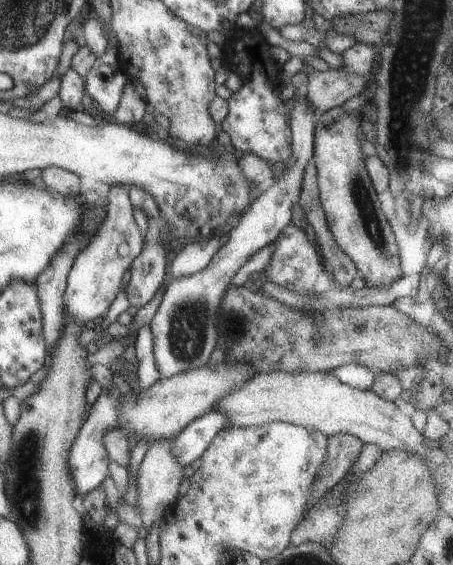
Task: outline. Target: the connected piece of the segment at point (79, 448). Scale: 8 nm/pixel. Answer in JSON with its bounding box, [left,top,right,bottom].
[68,374,130,497]

